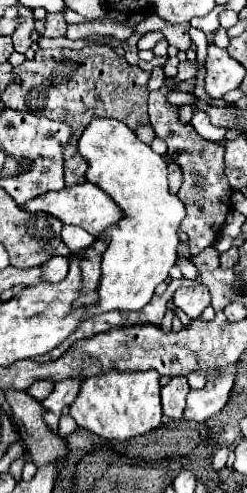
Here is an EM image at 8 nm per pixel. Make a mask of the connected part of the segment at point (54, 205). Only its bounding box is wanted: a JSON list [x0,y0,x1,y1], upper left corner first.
[23,181,121,237]

